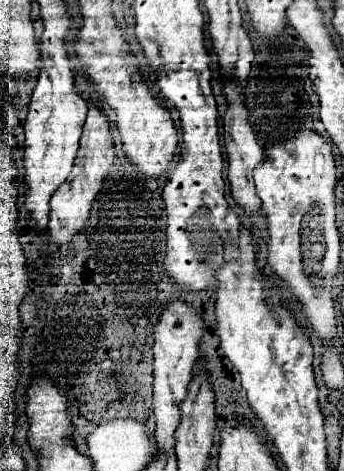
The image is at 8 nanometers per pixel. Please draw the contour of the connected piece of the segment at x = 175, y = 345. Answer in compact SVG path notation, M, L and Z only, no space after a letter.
M181 299L167 305L157 329L155 329L155 361L153 361L153 413L155 413L155 441L161 453L175 449L175 431L181 423L181 401L187 397L187 387L191 381L191 371L197 359L197 343L203 333L201 317L187 307Z

